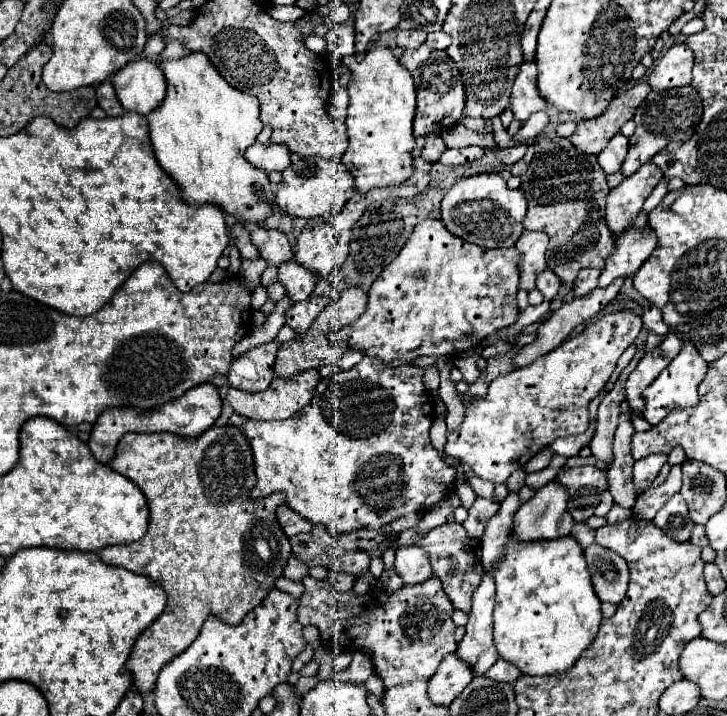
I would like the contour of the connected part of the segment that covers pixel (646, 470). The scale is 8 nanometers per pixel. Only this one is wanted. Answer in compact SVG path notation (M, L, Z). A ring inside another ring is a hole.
M646 456L642 460L636 460L634 462L634 472L632 472L632 484L634 484L634 490L636 494L644 492L646 488L652 486L652 482L656 480L660 468L666 464L666 456Z

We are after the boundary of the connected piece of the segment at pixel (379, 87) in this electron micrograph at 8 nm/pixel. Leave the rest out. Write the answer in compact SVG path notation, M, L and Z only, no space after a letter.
M374 42L372 48L358 60L358 56L344 58L352 80L348 84L348 116L345 124L348 130L348 148L344 152L344 166L354 176L358 192L368 192L376 186L398 186L412 170L412 118L416 108L416 88L410 72L394 56L392 48Z

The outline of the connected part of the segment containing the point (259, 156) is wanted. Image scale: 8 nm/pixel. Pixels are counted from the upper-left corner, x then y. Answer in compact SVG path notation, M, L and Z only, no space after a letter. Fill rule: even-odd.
M252 144L250 148L246 148L246 160L264 170L264 172L270 172L270 170L278 170L282 172L284 168L290 166L290 150L284 146L284 144Z

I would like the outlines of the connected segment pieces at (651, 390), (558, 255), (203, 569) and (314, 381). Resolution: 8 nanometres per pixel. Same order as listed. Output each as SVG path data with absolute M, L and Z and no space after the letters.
M684 342L680 354L660 372L660 376L642 392L644 400L646 400L646 410L644 410L644 418L648 424L658 424L666 418L666 414L676 408L676 406L694 406L698 404L698 384L704 380L706 376L706 368L708 364L702 360L702 356L698 356L698 350L694 348L694 344Z
M544 136L536 142L534 158L522 176L520 188L528 200L524 228L542 230L550 236L546 262L564 286L572 288L582 268L602 268L602 262L612 252L614 236L604 218L610 188L596 154L580 152L568 138Z
M212 426L198 438L184 438L168 432L130 432L118 442L116 456L110 466L118 474L130 478L146 494L150 526L142 540L124 546L108 546L100 552L100 558L106 564L122 566L130 572L154 578L168 594L164 612L138 636L126 662L126 668L134 674L134 686L146 694L154 688L160 670L196 640L210 614L216 614L230 624L238 624L274 588L274 582L282 576L292 554L288 536L276 518L276 508L284 504L286 496L284 492L274 492L266 498L250 500L250 490L256 484L254 456L240 426Z
M304 370L300 374L294 374L290 378L274 378L272 384L264 392L244 392L238 388L228 390L228 402L234 408L236 414L242 414L252 420L284 420L300 412L314 396L314 388L320 382L318 370Z

